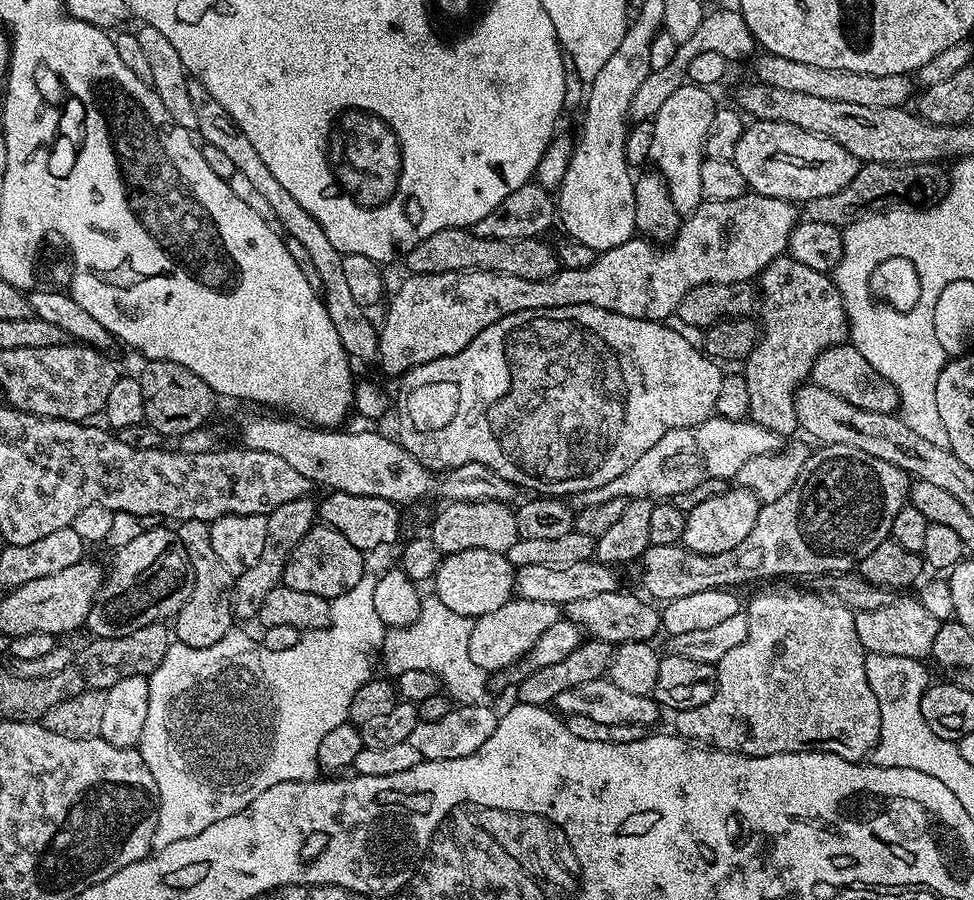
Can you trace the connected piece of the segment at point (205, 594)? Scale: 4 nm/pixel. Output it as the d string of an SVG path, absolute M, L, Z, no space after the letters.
M182 520L174 528L182 542L182 547L186 550L186 558L190 558L190 566L194 574L194 586L190 590L190 598L186 598L186 606L182 606L182 610L178 610L178 614L174 617L174 625L176 624L174 636L179 643L191 648L214 646L214 642L218 642L218 638L222 638L226 633L233 631L234 628L232 614L232 585L234 577L230 570L226 570L225 564L218 559L218 554L214 551L214 546L210 542L208 526L209 523L206 521Z

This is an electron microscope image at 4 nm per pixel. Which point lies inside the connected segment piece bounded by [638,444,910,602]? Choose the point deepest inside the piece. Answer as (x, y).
(842, 505)

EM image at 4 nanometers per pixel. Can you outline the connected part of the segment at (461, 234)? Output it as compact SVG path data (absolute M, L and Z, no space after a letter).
M447 228L438 230L438 234L430 234L430 238L422 238L418 246L414 246L402 257L402 264L408 267L407 271L413 276L418 274L442 274L443 272L493 272L494 274L510 274L514 278L530 278L531 280L545 280L556 275L562 267L562 263L556 254L552 244L547 244L547 239L522 238L511 240L510 238L478 238L467 228Z

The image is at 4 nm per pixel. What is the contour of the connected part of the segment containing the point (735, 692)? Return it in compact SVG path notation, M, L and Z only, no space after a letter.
M764 586L761 592L753 594L749 600L746 600L746 611L748 613L748 629L746 630L746 640L741 642L739 646L734 646L734 650L728 651L724 657L715 664L716 670L716 689L711 698L704 704L699 704L693 708L685 708L677 711L676 716L676 728L674 728L675 735L683 736L685 740L689 742L695 742L701 746L711 746L720 749L721 752L741 752L744 756L769 756L770 754L778 754L779 752L832 752L836 756L841 756L847 760L855 760L857 762L863 761L865 757L871 753L873 746L876 745L878 738L880 737L880 711L878 710L878 698L874 694L874 690L870 690L870 682L866 678L866 670L864 669L865 651L862 646L862 642L858 638L858 632L856 630L856 617L852 609L848 608L845 604L838 604L831 599L823 600L820 596L815 596L812 592L799 592L796 588L768 588L772 586Z

